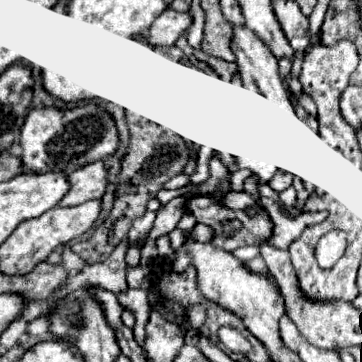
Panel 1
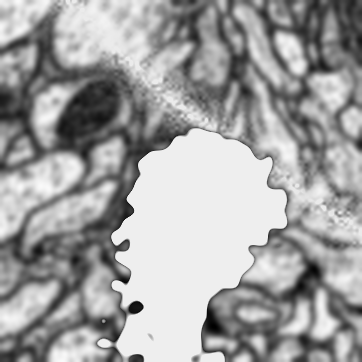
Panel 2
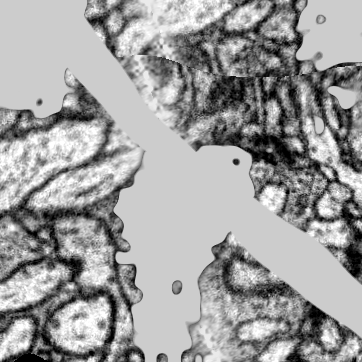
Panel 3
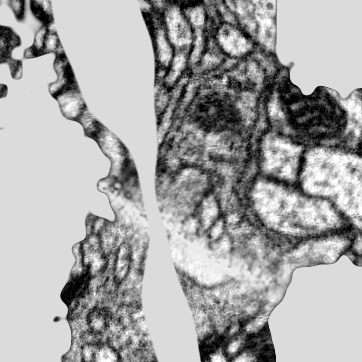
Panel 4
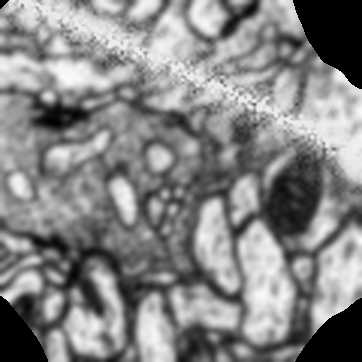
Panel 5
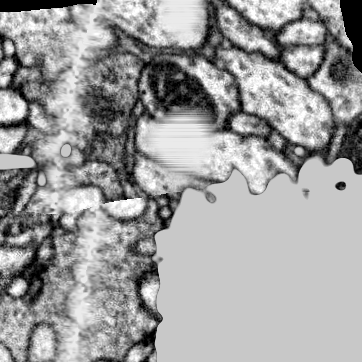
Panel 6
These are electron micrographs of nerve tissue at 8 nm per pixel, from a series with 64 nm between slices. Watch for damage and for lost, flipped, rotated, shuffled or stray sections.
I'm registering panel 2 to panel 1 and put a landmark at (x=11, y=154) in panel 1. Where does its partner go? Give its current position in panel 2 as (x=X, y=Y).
(x=18, y=140)

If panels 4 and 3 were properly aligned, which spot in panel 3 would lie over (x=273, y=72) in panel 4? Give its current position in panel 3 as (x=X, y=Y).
(x=213, y=43)

